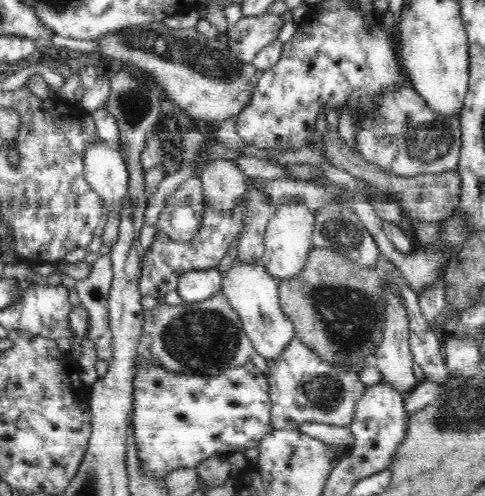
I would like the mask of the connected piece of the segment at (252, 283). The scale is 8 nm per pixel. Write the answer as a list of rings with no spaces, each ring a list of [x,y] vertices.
[[[236,258],[229,269],[221,274],[221,279],[223,280],[221,292],[239,315],[255,353],[263,356],[266,362],[270,363],[283,358],[288,344],[296,336],[296,329],[292,320],[283,314],[283,308],[279,305],[280,284],[265,272],[263,261],[248,264],[248,261]]]

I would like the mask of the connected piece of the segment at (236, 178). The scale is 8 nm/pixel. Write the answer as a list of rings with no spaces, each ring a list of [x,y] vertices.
[[[232,160],[208,162],[201,172],[204,205],[216,212],[231,211],[245,193],[247,180],[243,170]]]

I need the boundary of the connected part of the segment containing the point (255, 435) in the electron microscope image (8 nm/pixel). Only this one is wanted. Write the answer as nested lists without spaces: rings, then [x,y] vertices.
[[[144,359],[133,366],[133,410],[131,417],[133,438],[136,441],[137,460],[140,462],[141,472],[145,476],[149,476],[149,478],[162,480],[162,478],[166,479],[166,476],[177,468],[194,468],[198,466],[203,460],[210,458],[210,454],[229,455],[230,450],[236,451],[237,448],[256,448],[258,442],[274,429],[271,423],[271,408],[270,386],[264,373],[251,360],[246,362],[246,364],[230,368],[224,373],[212,377],[198,373],[176,372],[174,369],[168,369],[164,365],[158,365],[158,363],[152,363],[152,361]]]

